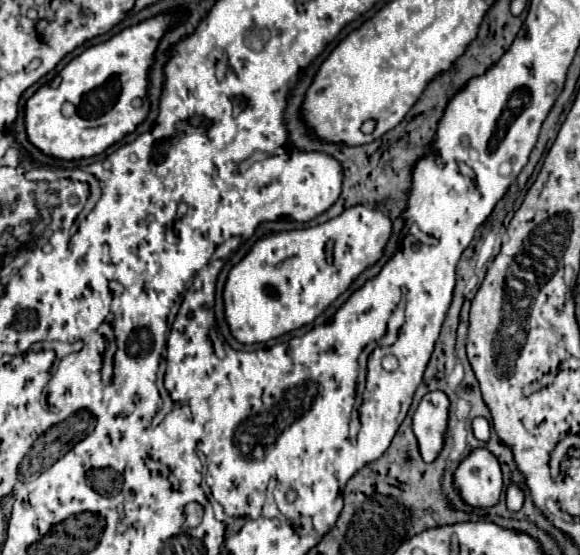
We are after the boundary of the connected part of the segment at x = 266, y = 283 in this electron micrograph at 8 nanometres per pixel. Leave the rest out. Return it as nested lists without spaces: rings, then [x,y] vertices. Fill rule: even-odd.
[[[349,207],[339,217],[307,229],[259,239],[227,277],[223,299],[231,333],[241,343],[261,343],[313,323],[351,283],[375,265],[393,233],[391,217],[379,207]]]

